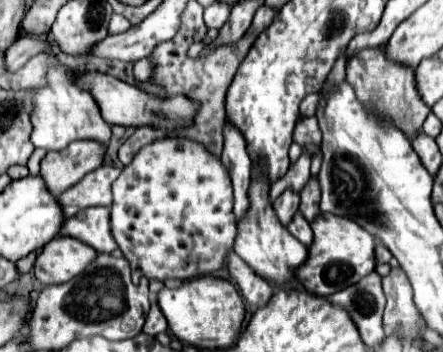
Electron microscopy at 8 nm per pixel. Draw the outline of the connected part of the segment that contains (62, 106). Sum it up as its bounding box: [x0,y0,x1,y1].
[32,69,110,151]

